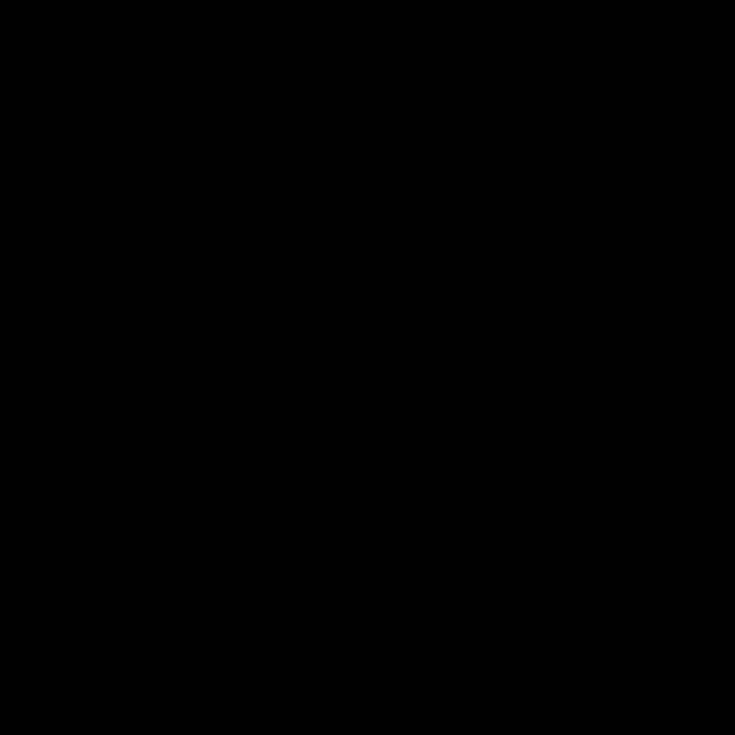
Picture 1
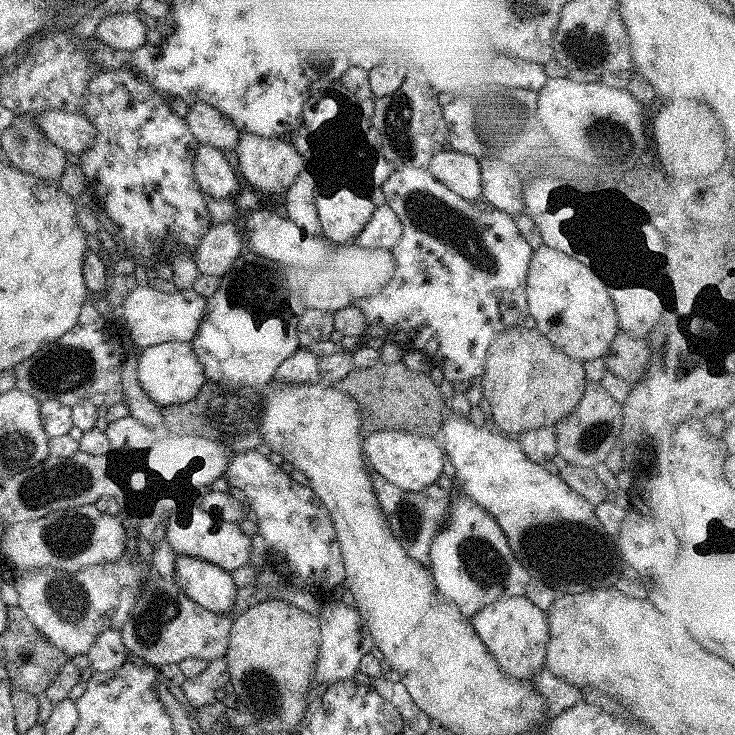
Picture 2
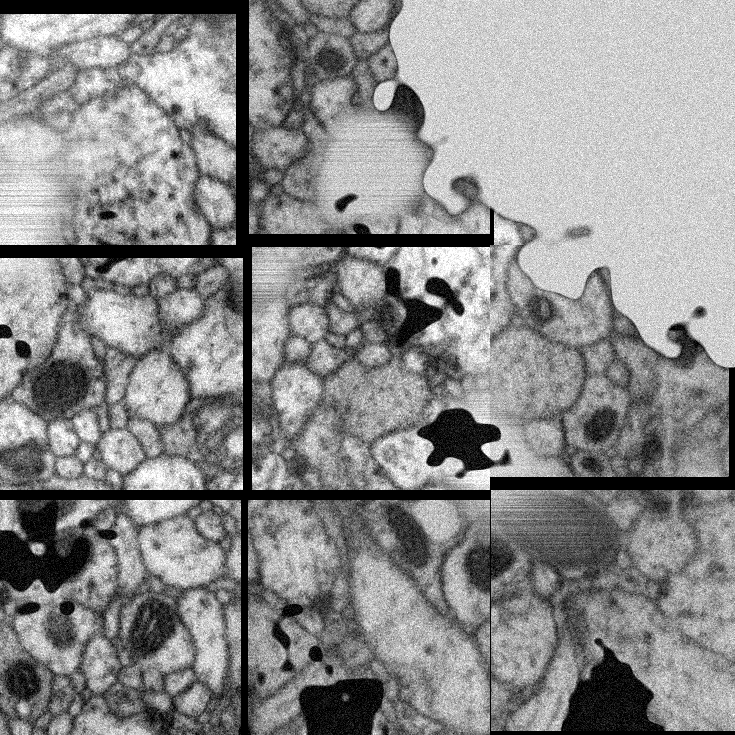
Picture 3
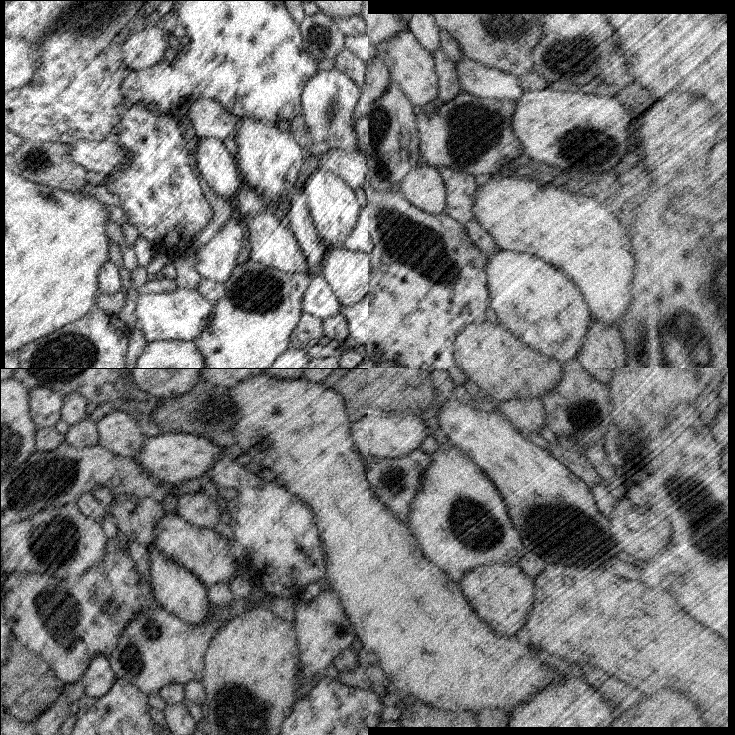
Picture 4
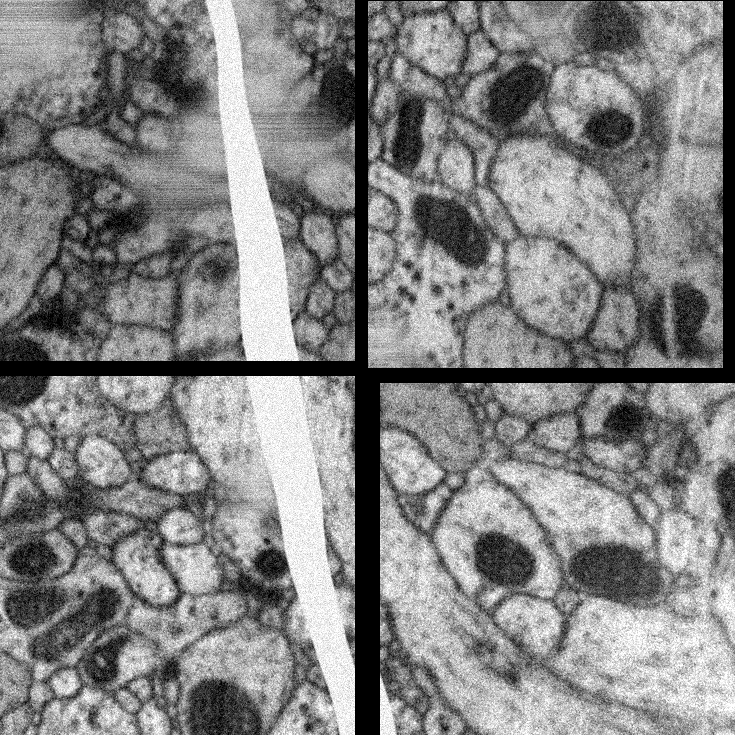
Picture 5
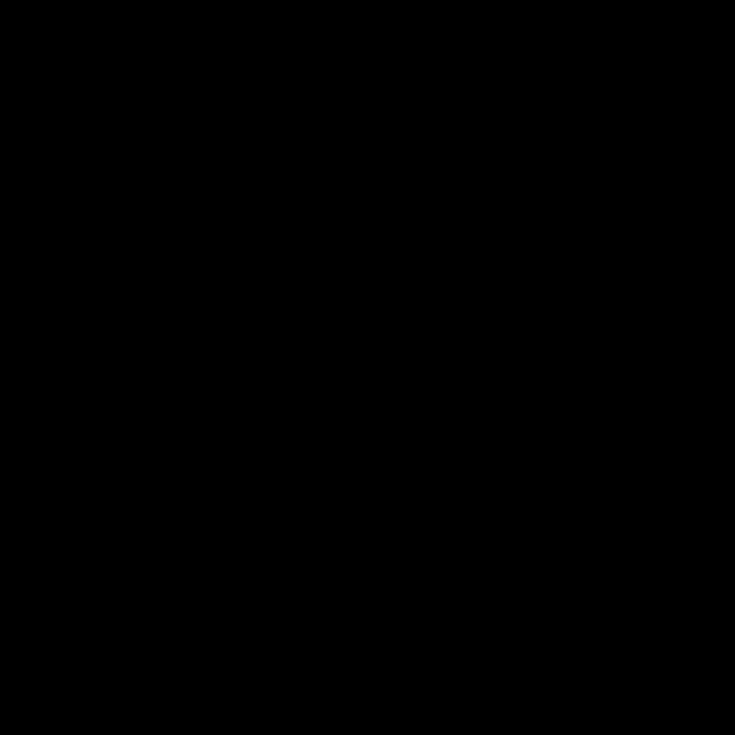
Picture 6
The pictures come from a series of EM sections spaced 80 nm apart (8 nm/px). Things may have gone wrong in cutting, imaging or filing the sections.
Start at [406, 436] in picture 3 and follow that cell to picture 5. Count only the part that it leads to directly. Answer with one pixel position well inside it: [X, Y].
[410, 469]

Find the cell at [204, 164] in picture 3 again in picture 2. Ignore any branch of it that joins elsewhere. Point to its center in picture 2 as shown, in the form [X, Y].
[210, 128]

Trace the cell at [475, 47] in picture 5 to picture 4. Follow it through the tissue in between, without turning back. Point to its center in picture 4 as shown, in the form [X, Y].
[449, 86]

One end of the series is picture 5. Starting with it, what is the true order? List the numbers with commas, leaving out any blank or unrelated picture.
5, 4, 2, 3

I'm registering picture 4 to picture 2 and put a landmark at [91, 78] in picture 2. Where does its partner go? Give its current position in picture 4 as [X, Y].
[108, 105]

